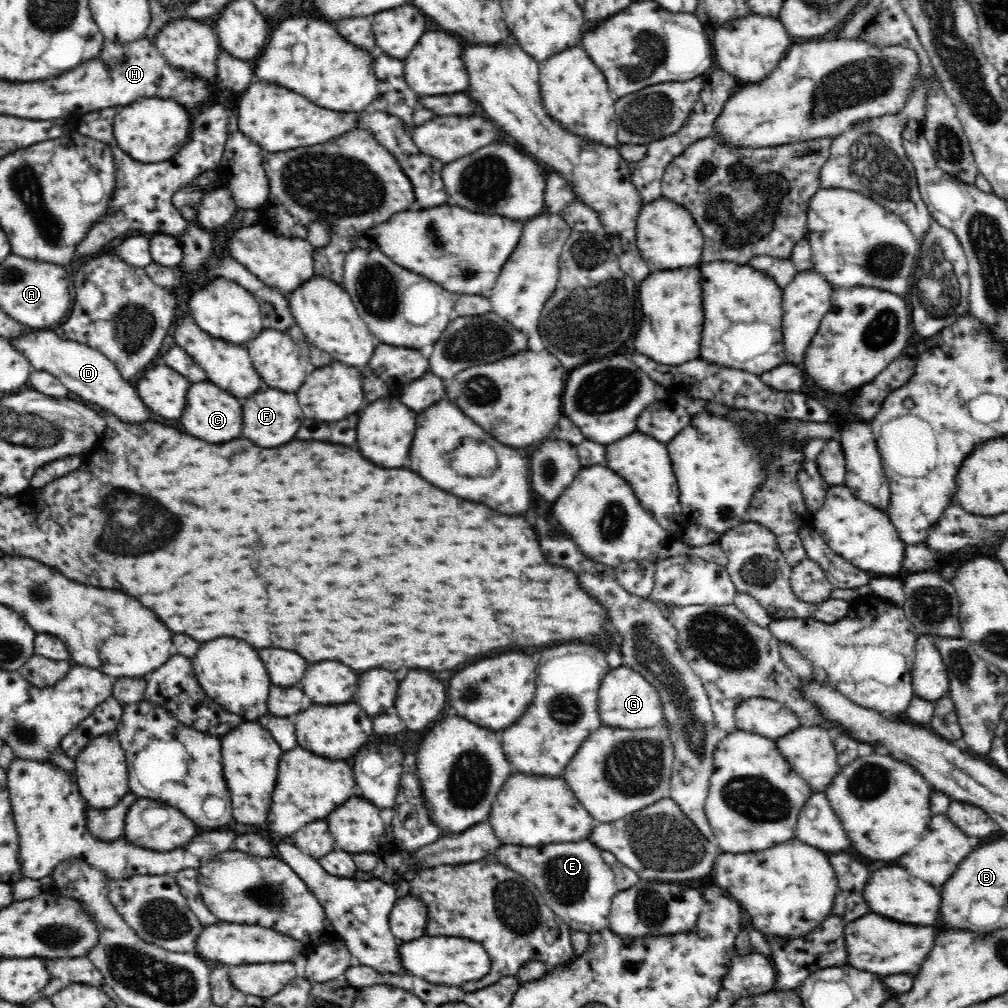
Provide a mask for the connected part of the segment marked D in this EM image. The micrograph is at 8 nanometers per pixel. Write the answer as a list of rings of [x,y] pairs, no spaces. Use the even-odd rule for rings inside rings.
[[[44,330],[8,339],[10,342],[16,342],[16,346],[20,346],[20,353],[24,354],[34,370],[44,370],[59,378],[70,392],[78,394],[81,402],[96,405],[100,410],[108,410],[127,424],[140,424],[152,418],[150,410],[144,406],[136,390],[122,378],[118,367],[99,351],[81,342],[63,339],[54,332],[44,332]]]

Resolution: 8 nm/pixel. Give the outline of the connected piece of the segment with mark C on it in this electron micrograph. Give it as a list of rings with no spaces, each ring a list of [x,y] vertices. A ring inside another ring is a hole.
[[[198,382],[190,386],[188,402],[186,402],[184,414],[180,416],[180,424],[184,426],[188,434],[200,440],[206,440],[212,444],[230,442],[232,438],[238,438],[242,432],[242,406],[234,396],[220,390],[218,386],[208,384],[208,382]]]

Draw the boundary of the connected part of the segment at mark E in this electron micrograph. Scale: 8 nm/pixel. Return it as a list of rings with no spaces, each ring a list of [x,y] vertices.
[[[560,842],[554,846],[514,846],[500,844],[500,848],[494,852],[494,856],[508,868],[533,882],[544,897],[547,906],[554,911],[572,930],[582,932],[600,932],[609,926],[609,912],[611,910],[612,898],[619,891],[616,886],[613,870],[604,862],[601,850],[590,842]]]

